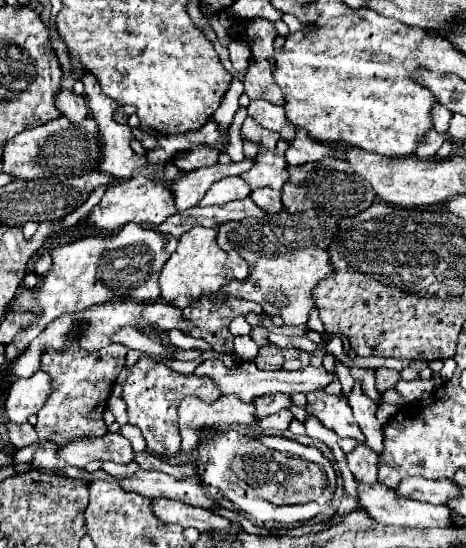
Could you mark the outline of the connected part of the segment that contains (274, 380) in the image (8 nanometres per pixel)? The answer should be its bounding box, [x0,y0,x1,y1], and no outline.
[195,360,337,402]

